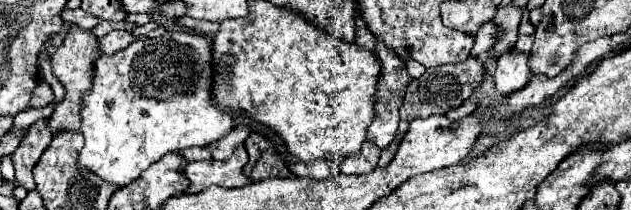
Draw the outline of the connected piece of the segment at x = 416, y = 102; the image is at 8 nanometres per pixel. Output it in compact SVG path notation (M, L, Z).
M469 57L469 59L463 61L463 63L427 69L421 79L413 79L413 81L409 83L409 87L407 87L405 101L403 101L403 105L401 105L401 121L399 121L399 129L397 129L395 141L393 141L387 149L381 151L381 157L379 157L379 163L377 163L377 165L383 167L383 165L387 165L387 163L395 157L397 147L399 147L399 141L405 137L411 119L415 119L415 117L431 117L431 115L445 115L447 111L457 109L457 107L475 91L475 87L481 85L483 77L485 77L485 71L483 71L481 61Z

